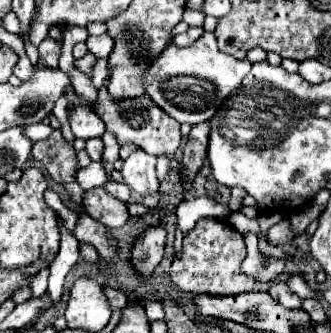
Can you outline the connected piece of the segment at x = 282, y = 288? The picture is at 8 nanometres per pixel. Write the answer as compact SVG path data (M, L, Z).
M275 283L269 289L269 295L279 301L281 305L285 305L287 309L301 309L301 299L285 285L285 283Z

